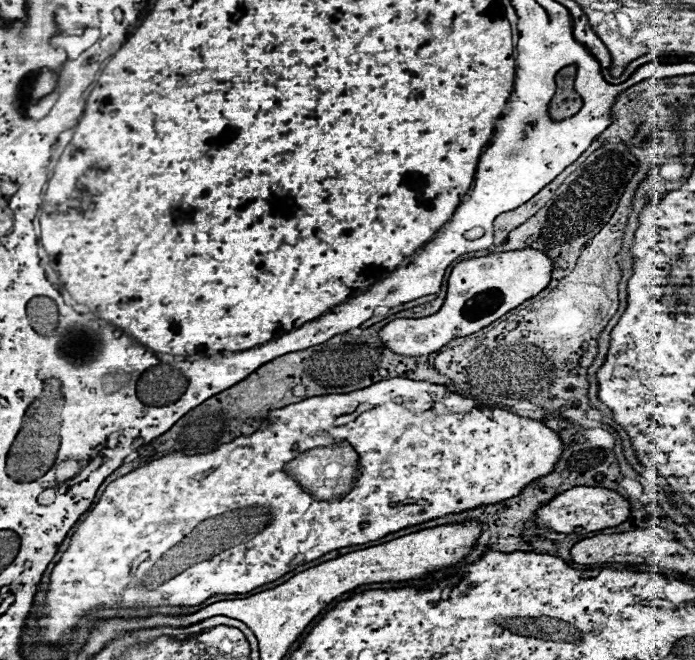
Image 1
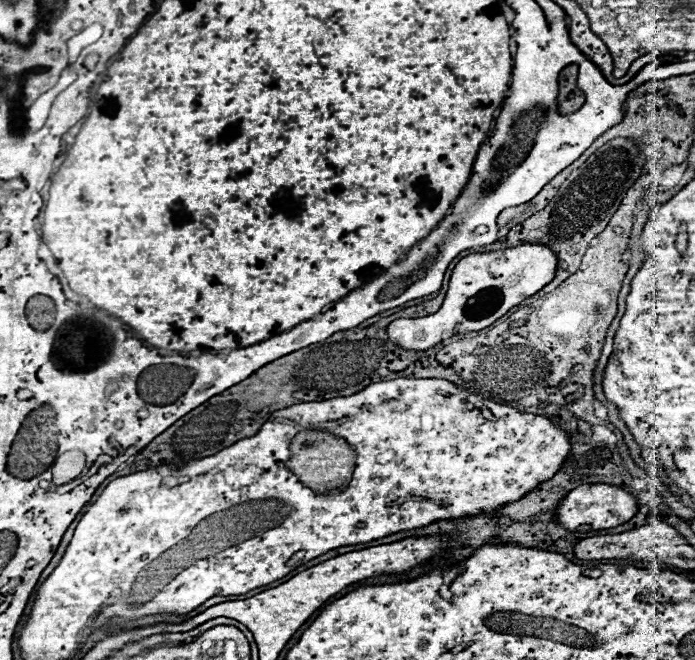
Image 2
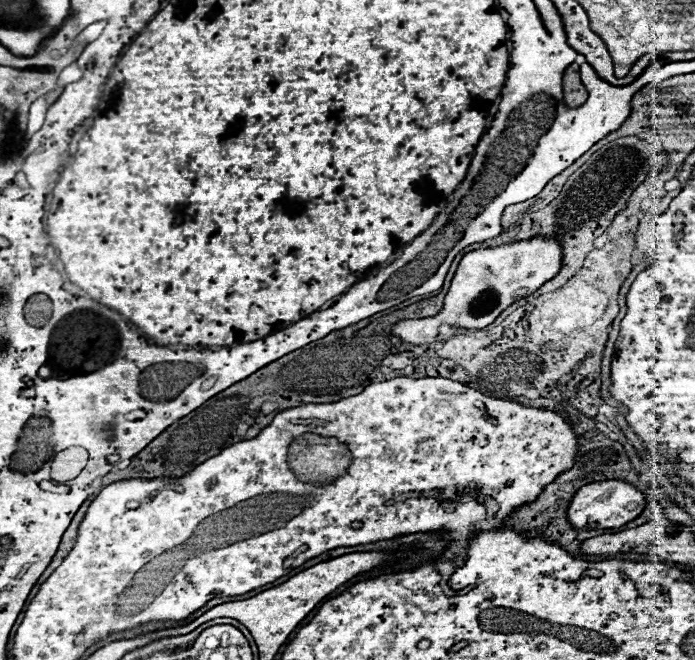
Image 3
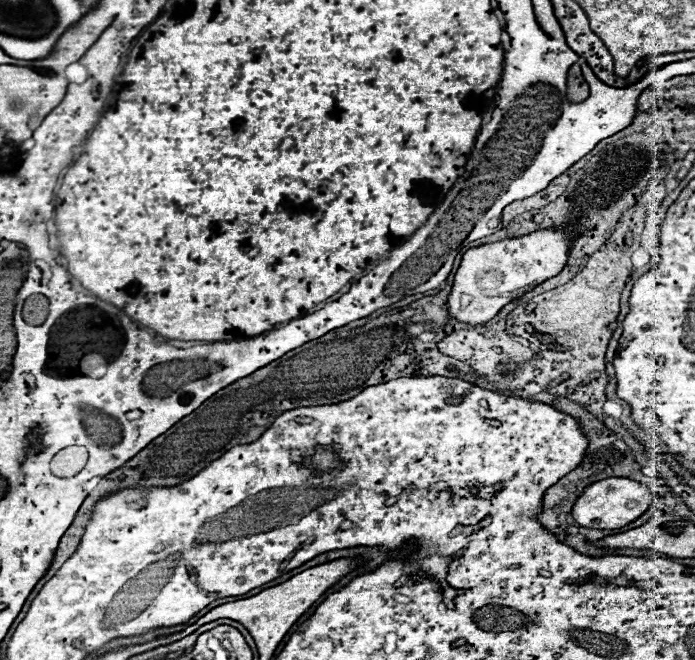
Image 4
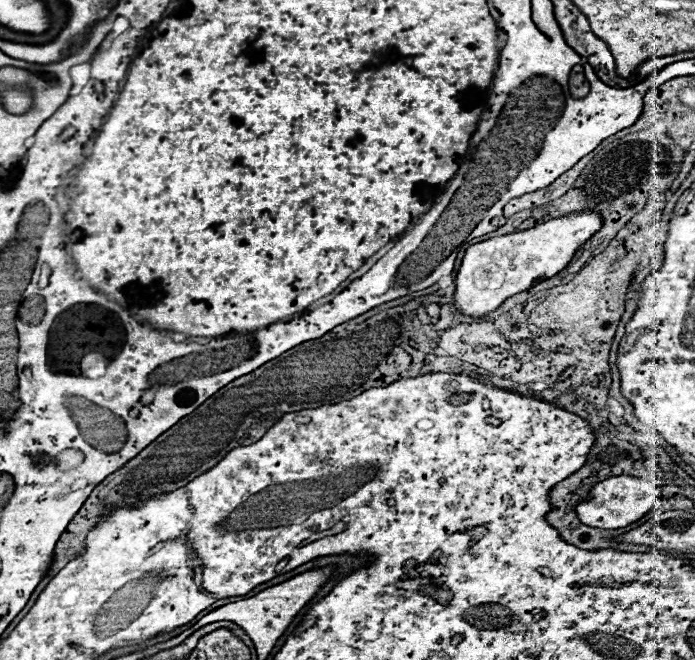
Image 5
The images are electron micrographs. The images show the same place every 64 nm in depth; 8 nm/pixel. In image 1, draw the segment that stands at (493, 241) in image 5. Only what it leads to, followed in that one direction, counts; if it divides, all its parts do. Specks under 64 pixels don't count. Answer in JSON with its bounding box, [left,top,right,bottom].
[380,248,552,354]

